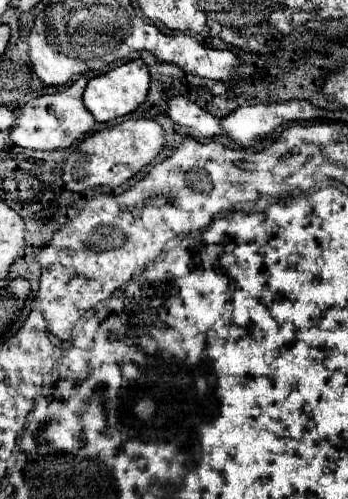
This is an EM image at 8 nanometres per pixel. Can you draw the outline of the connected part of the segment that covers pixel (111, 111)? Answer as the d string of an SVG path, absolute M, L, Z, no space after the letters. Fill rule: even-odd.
M135 59L107 71L105 75L97 75L89 79L89 85L85 87L85 93L83 93L83 101L85 101L85 107L93 113L93 117L99 123L103 123L135 111L145 101L147 91L149 91L149 69L143 59Z

